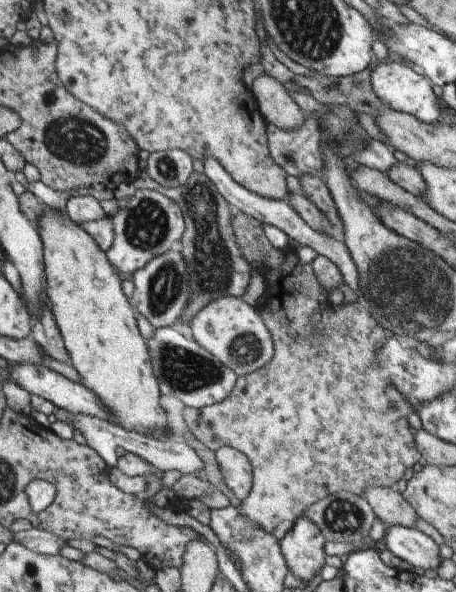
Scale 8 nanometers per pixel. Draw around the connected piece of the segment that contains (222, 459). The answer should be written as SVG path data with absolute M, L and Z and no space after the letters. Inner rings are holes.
M228 446L217 449L214 455L227 490L242 501L252 485L252 468L248 458Z

